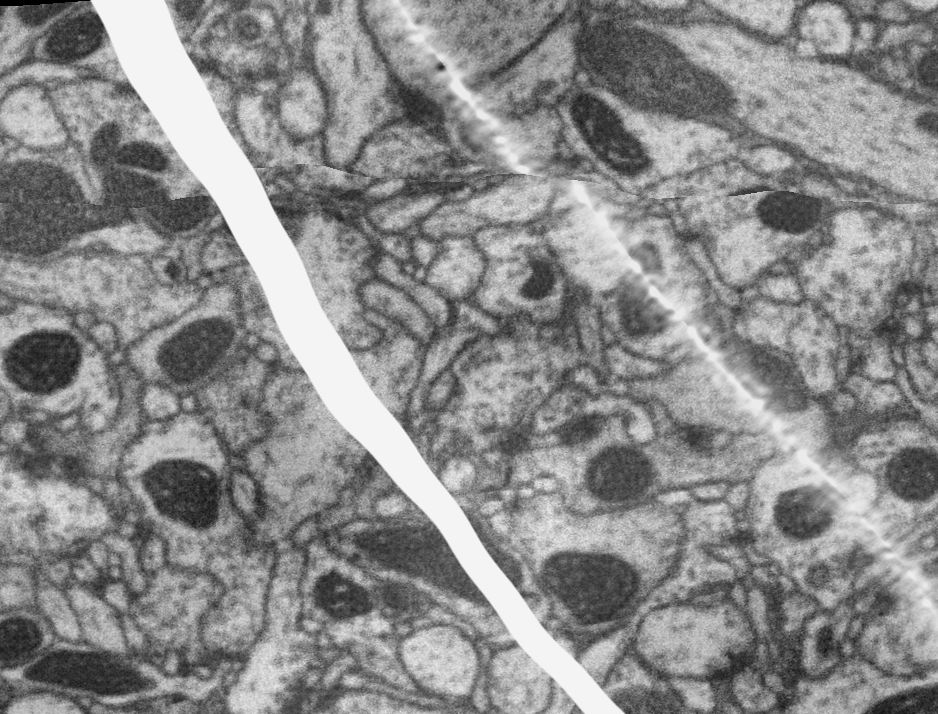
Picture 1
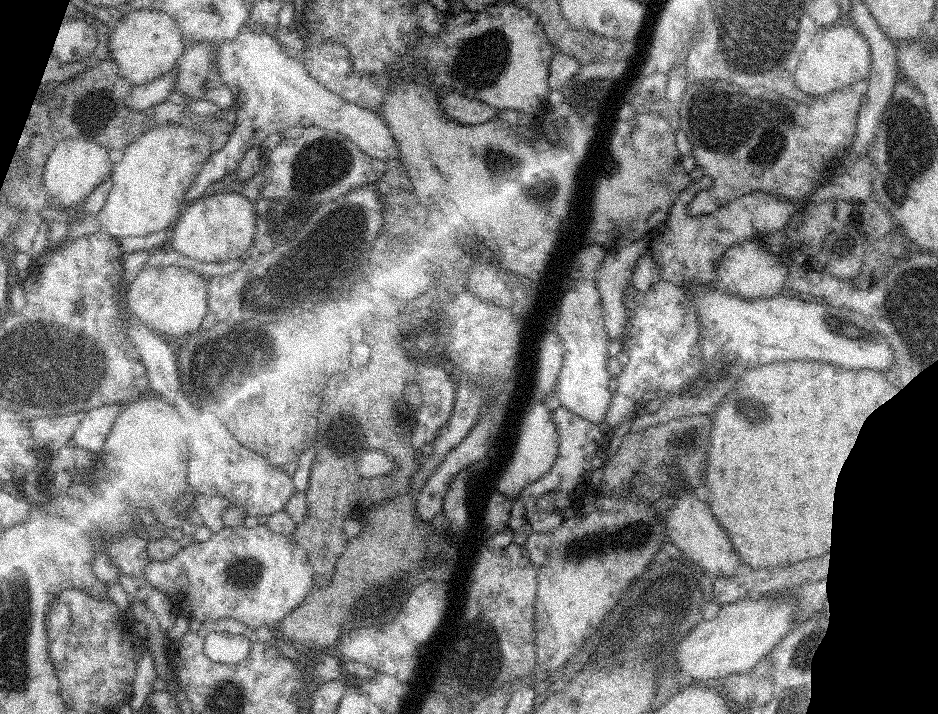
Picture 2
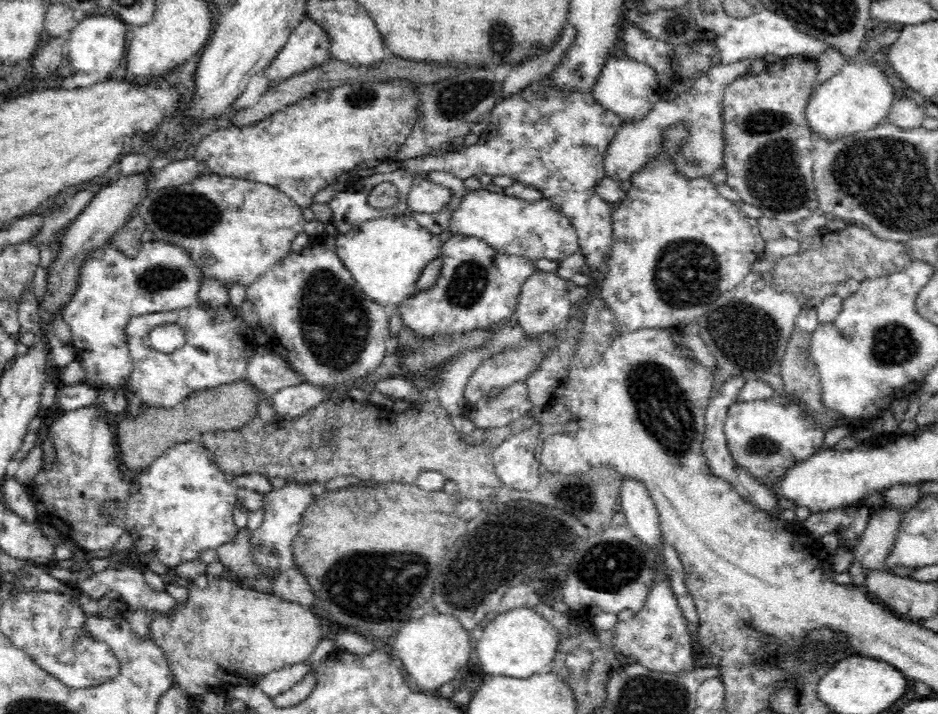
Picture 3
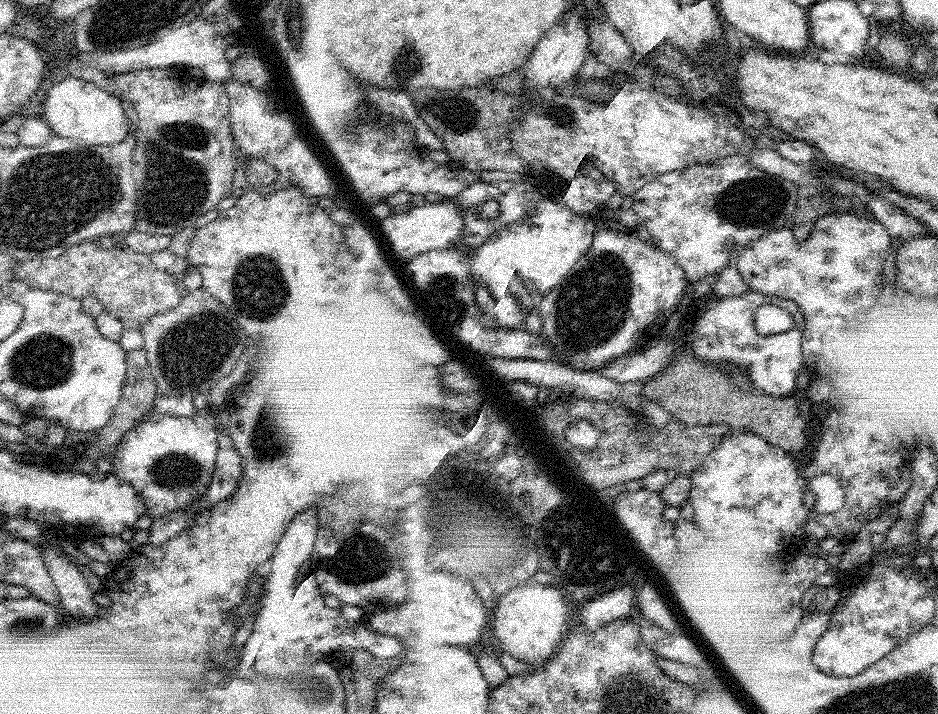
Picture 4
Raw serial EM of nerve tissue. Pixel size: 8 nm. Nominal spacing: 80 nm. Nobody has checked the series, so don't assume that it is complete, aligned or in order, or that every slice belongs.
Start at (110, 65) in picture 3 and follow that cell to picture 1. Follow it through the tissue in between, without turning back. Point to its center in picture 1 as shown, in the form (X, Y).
(828, 23)

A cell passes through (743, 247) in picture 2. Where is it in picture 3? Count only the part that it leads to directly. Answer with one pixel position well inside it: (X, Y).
(626, 87)

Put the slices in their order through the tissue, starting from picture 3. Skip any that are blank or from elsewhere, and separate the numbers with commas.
3, 4, 2, 1

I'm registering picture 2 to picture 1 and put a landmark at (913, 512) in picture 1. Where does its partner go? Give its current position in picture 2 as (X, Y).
(188, 684)

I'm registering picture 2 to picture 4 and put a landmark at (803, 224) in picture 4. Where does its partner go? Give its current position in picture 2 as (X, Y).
(441, 695)

